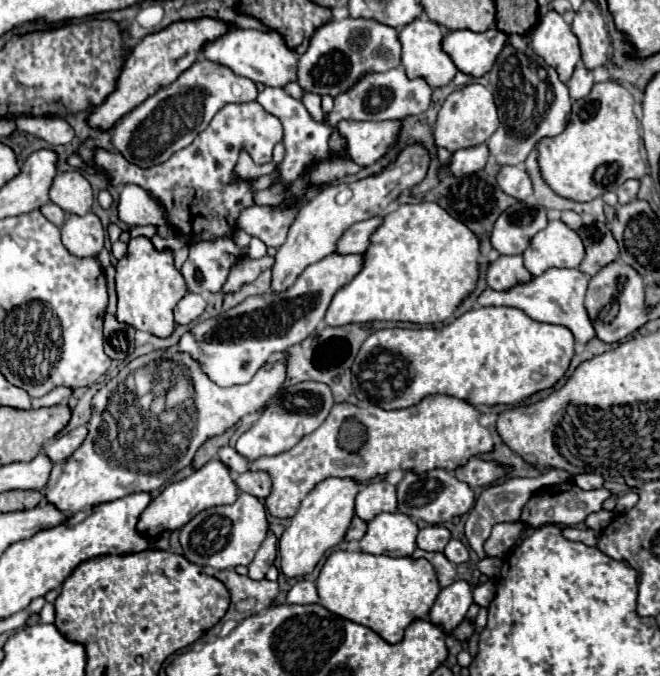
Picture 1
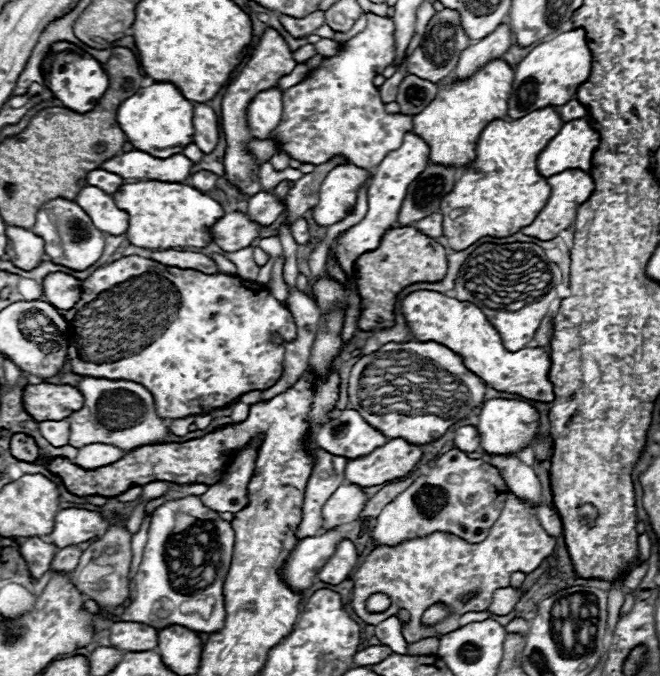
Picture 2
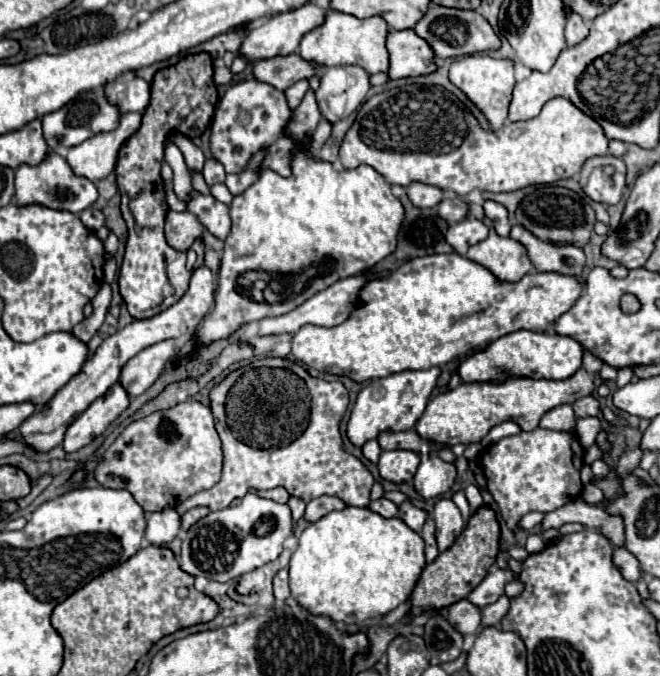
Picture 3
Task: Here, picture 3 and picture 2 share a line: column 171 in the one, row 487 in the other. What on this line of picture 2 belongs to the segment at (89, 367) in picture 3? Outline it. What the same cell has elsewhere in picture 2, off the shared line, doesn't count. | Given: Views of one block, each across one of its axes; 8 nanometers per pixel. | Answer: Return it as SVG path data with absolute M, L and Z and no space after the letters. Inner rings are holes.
M316 448L316 464L310 474L304 506L302 506L302 522L298 526L298 538L314 536L322 530L322 506L336 492L338 486L344 484L344 470L348 460L344 456L334 456Z

